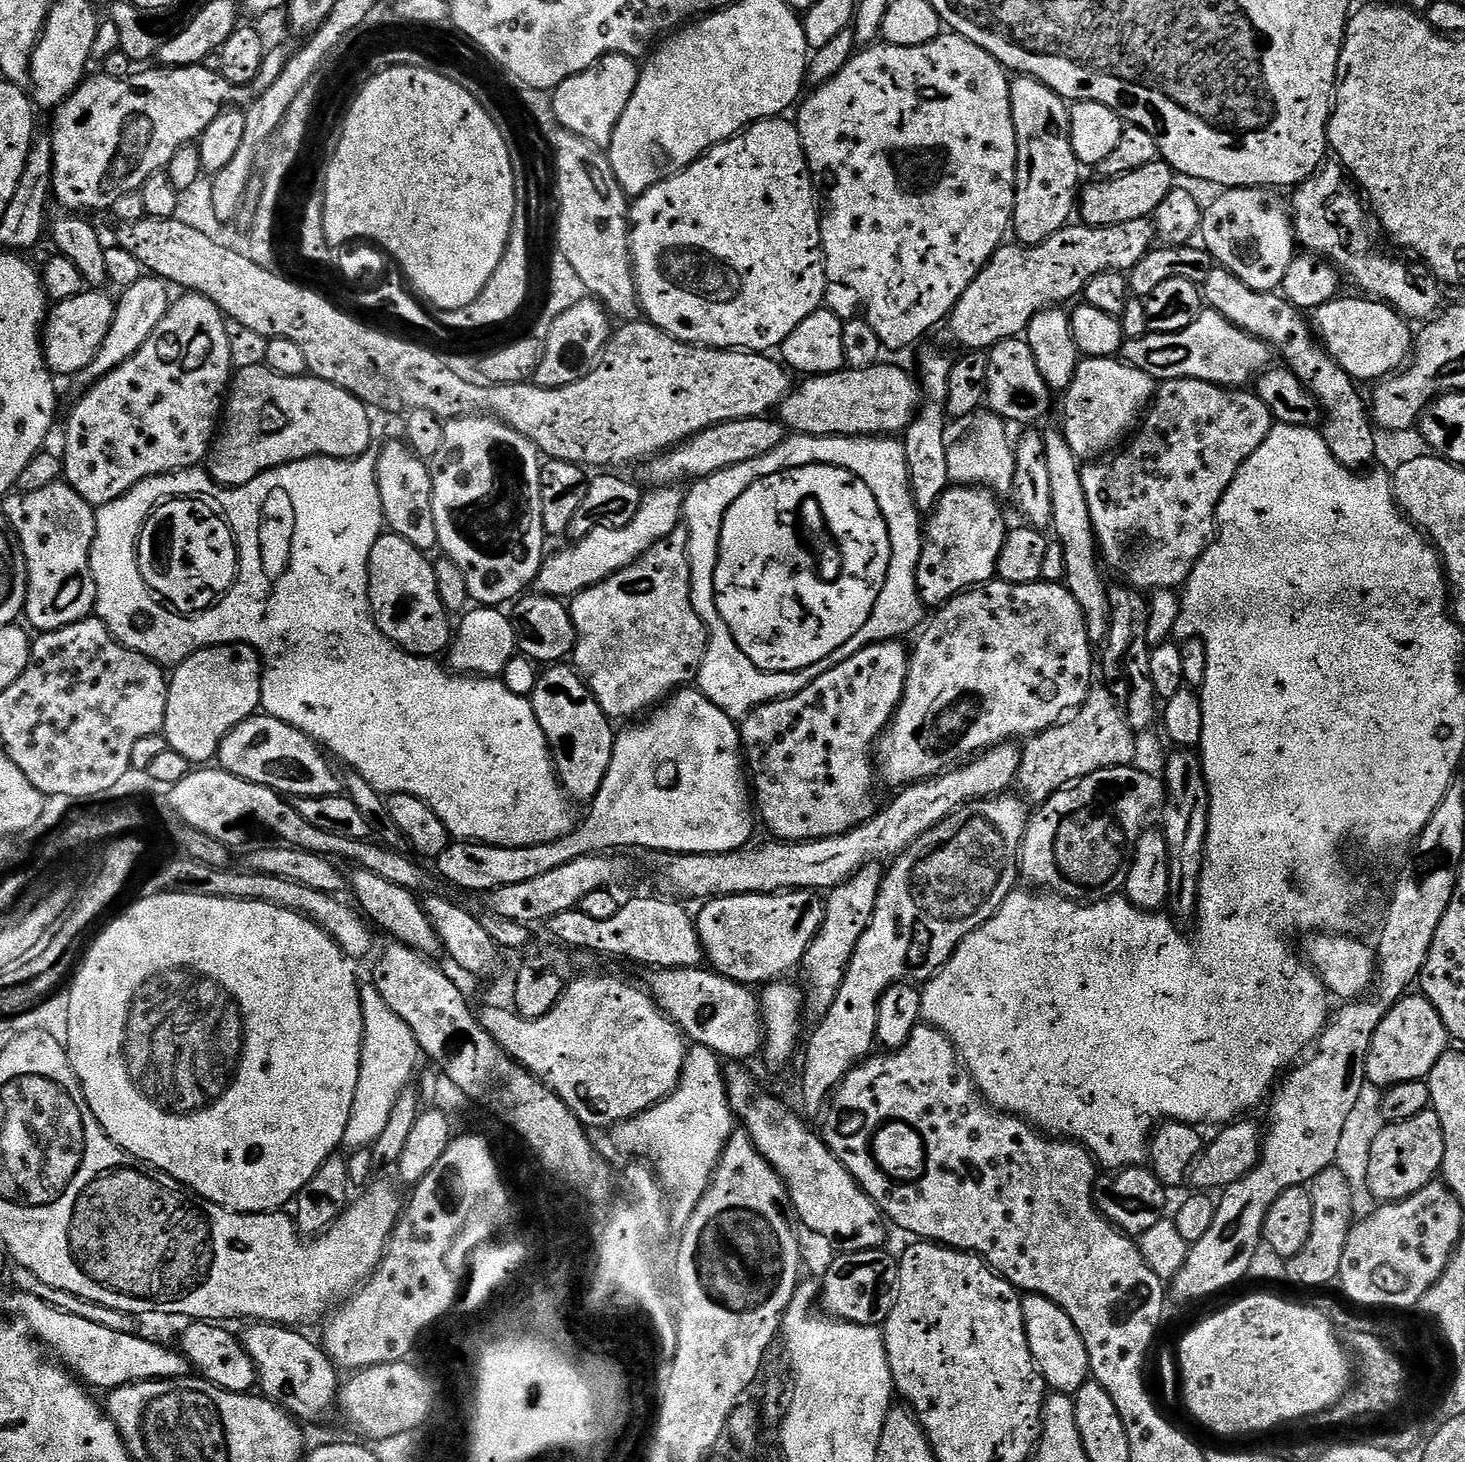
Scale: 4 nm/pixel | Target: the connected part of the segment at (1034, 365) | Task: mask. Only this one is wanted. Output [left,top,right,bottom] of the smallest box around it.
[986,338,1054,426]

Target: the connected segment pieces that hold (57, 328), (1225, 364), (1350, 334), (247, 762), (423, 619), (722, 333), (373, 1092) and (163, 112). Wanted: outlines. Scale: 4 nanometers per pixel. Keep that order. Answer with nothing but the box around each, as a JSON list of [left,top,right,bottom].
[[42,290,116,377],[1122,310,1274,390],[1314,296,1414,382],[218,714,342,798],[368,534,453,658],[628,118,828,354],[343,994,422,1150],[50,63,254,214]]

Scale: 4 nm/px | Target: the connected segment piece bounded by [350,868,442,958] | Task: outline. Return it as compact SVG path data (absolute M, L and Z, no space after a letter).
M356 868L353 873L353 876L350 876L350 892L352 888L353 894L356 895L355 903L369 921L377 920L392 935L393 941L402 943L415 952L421 952L423 956L436 958L441 955L440 939L430 918L424 912L421 897L417 893L402 886L394 886L394 882L386 882L386 878L378 878L378 874L370 874L370 870L365 868Z

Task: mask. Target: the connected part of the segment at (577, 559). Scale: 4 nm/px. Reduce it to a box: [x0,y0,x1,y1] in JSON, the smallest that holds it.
[535,486,684,598]

